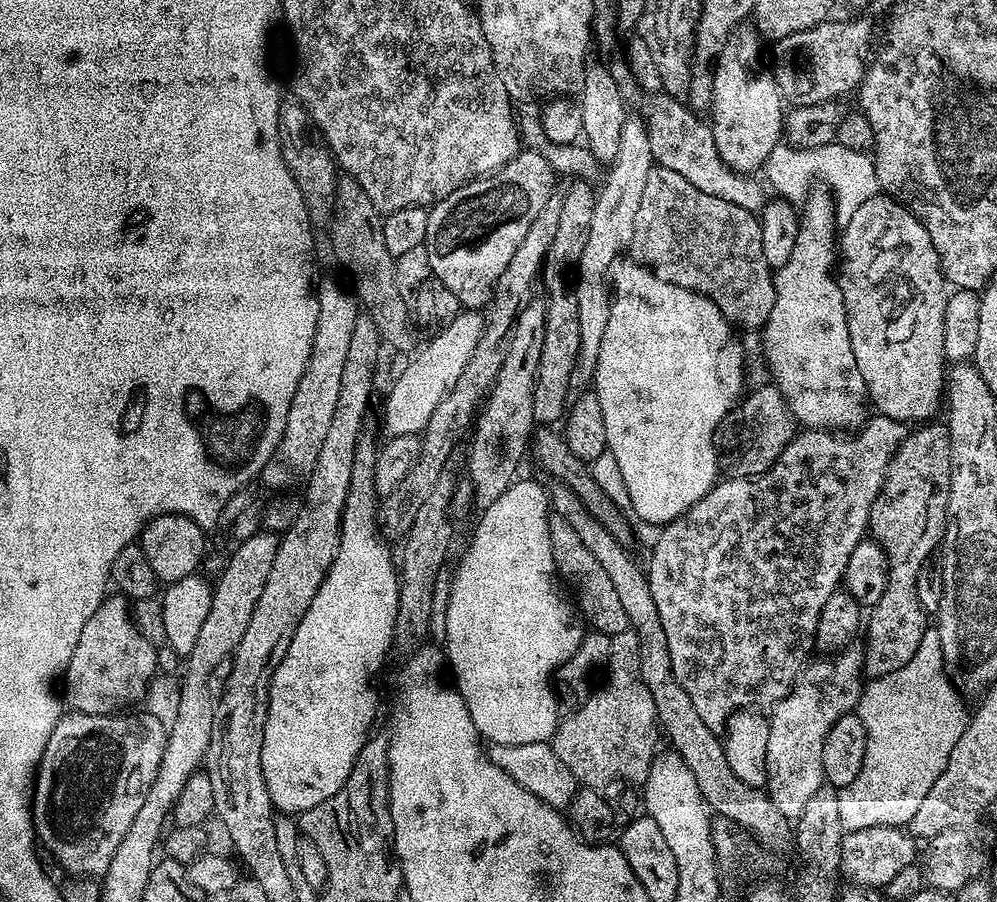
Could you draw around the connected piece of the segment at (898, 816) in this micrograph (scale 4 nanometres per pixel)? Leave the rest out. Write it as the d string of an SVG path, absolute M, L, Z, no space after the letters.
M925 631L922 642L906 666L885 676L869 679L863 685L858 714L866 726L866 758L862 770L850 786L839 789L838 807L842 826L847 831L872 828L876 824L899 828L907 826L910 818L922 806L922 798L934 786L934 782L944 772L944 767L952 759L954 742L962 738L970 722L970 712L964 709L965 697L953 684L944 670L944 655L940 649L940 633Z

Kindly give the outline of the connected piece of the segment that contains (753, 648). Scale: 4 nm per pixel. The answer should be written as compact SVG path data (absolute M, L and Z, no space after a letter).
M879 414L869 415L851 434L819 428L797 431L786 446L783 457L776 461L774 467L767 468L760 476L721 479L701 500L694 502L688 512L659 529L660 537L648 556L648 568L646 564L650 594L654 594L658 618L662 618L662 630L666 634L666 646L670 650L670 666L674 678L678 678L690 702L694 702L694 710L698 710L702 722L706 722L712 732L719 733L729 720L745 710L768 710L788 696L788 691L796 683L797 676L816 648L816 631L822 606L826 606L826 598L830 598L830 594L834 594L841 587L844 571L850 562L850 554L854 554L854 546L858 546L858 542L865 539L868 532L870 510L882 490L890 462L909 435L909 429L900 420Z

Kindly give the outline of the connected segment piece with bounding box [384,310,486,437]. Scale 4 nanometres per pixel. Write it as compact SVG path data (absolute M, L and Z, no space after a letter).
M461 310L454 318L454 322L443 325L439 329L440 333L417 356L415 354L411 357L409 366L403 371L402 376L391 381L392 389L384 400L384 428L388 431L389 437L415 436L423 433L430 420L430 414L434 414L434 410L438 408L438 402L442 402L442 398L452 389L454 382L458 382L466 362L470 360L474 346L478 346L478 338L482 338L485 323L486 316L483 311Z

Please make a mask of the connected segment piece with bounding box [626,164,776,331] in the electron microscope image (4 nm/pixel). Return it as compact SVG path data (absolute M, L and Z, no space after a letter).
M656 164L650 170L626 252L629 259L650 269L663 281L710 298L728 322L743 331L761 329L774 308L776 283L762 251L759 217L737 204L702 192L668 168Z

